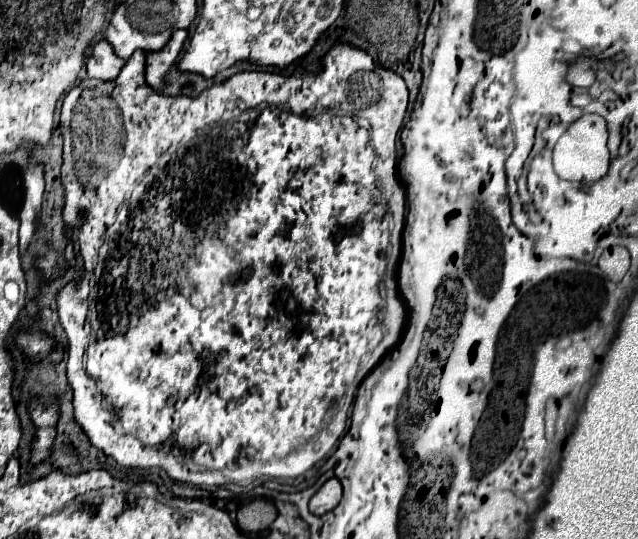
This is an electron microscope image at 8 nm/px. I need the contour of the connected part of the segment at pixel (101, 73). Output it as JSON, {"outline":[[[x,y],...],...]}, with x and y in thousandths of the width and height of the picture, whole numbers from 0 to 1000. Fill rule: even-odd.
{"outline":[[[154,74],[144,82],[144,93],[135,108],[135,134],[141,145],[176,148],[179,141],[185,141],[188,122],[191,108],[179,104],[179,93],[172,93],[172,82],[166,82],[166,74]]]}

